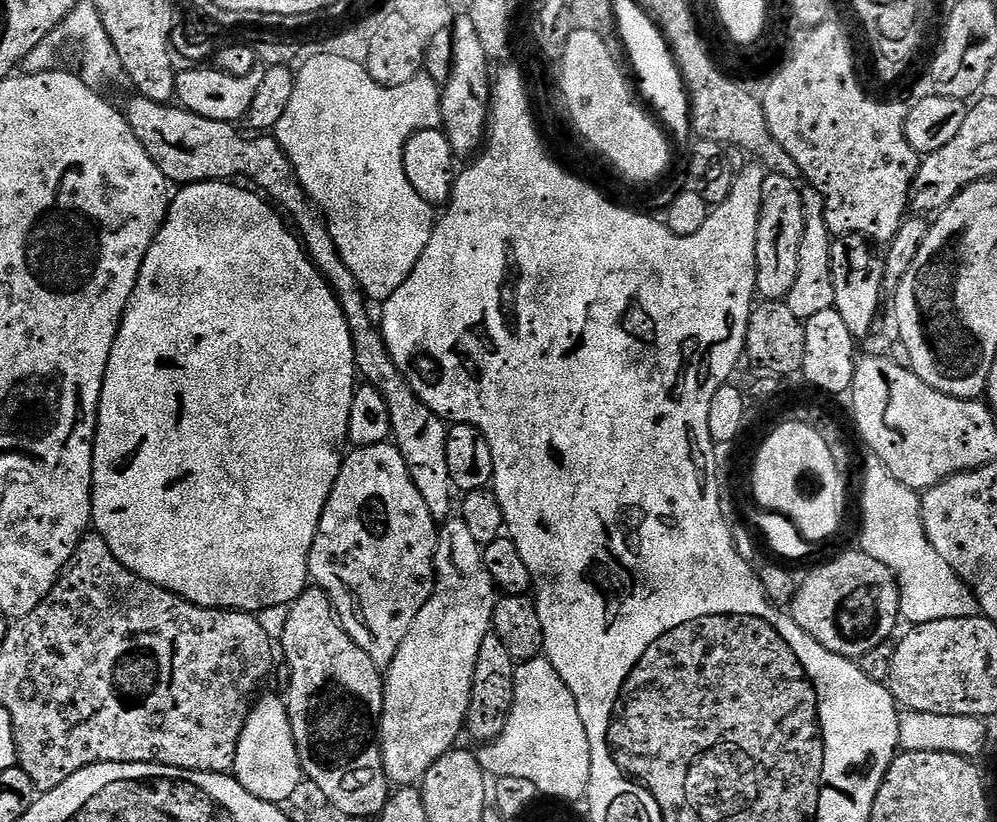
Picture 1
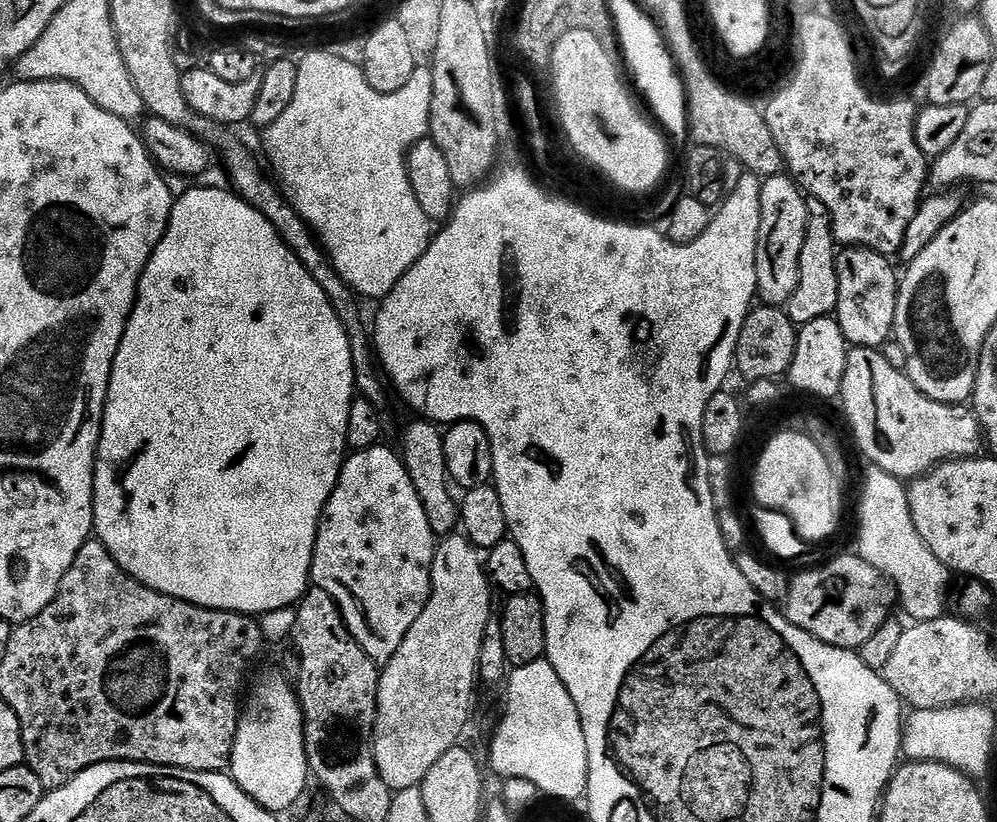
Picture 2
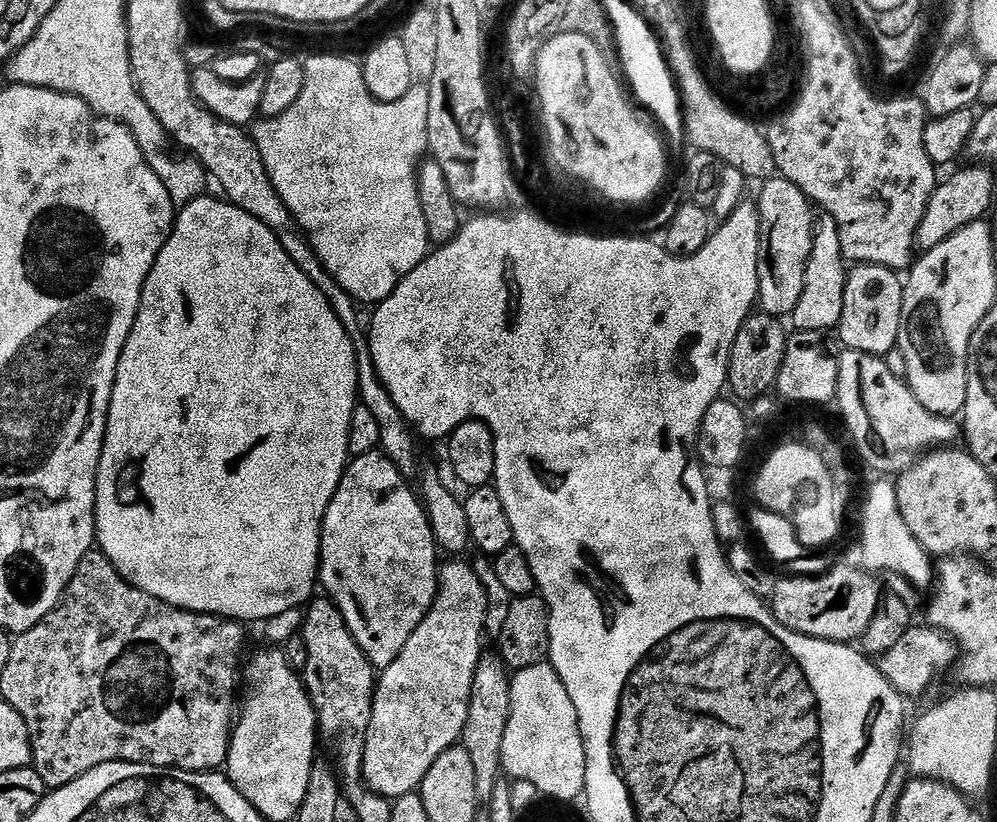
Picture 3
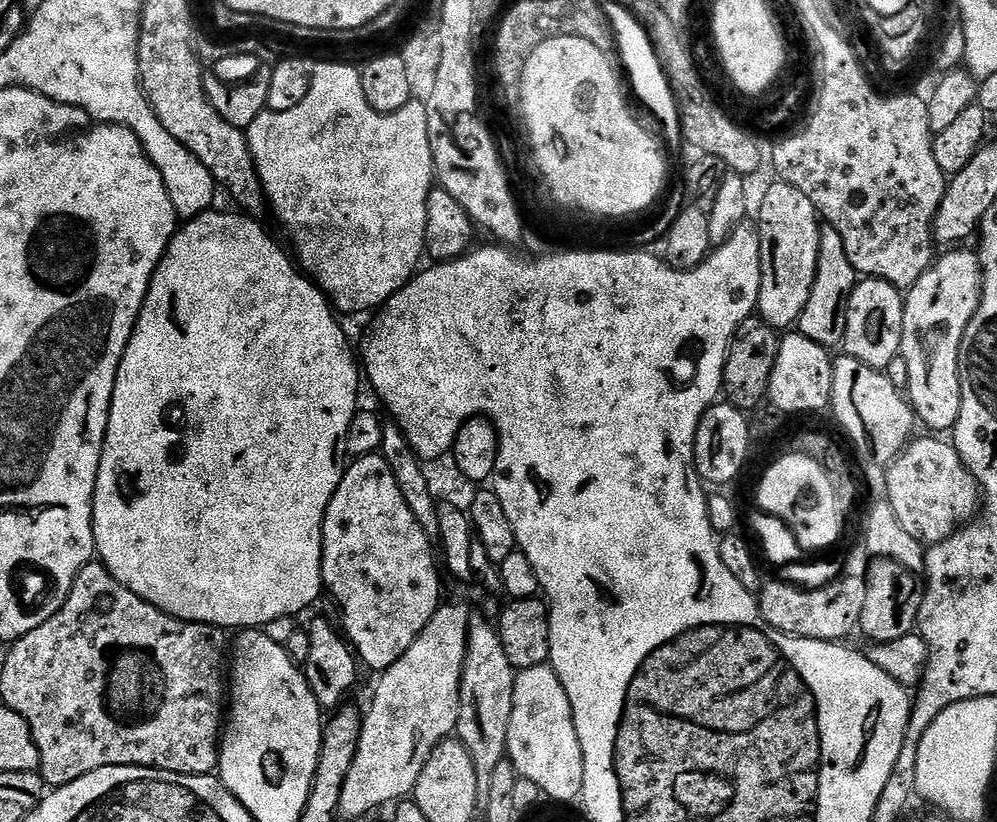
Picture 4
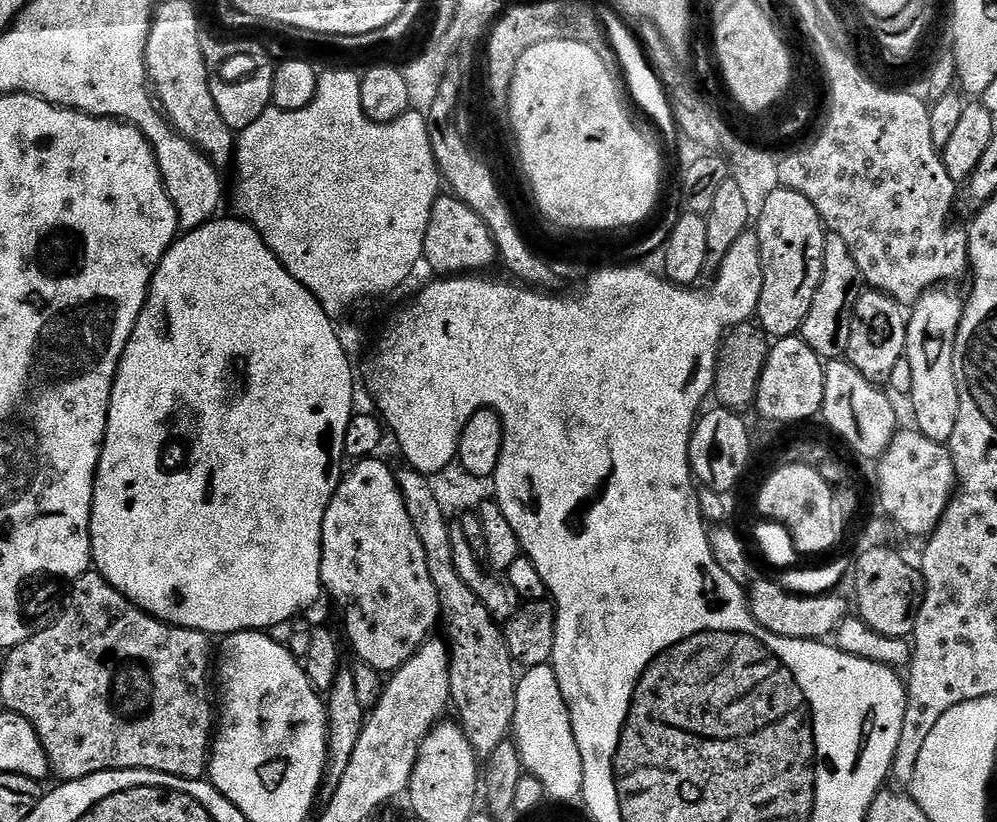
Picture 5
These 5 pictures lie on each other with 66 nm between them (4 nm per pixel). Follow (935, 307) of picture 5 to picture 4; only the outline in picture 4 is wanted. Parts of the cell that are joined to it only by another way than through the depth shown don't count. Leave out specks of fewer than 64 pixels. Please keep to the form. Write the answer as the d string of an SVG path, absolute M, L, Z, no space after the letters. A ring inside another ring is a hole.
M948 250L944 257L933 259L930 267L926 270L926 274L922 274L922 278L918 278L918 282L914 282L914 286L907 289L904 298L904 317L902 318L902 346L900 347L900 355L904 356L907 365L907 373L909 375L909 384L906 389L906 399L912 405L912 410L916 414L917 421L921 425L925 424L925 429L931 430L936 434L944 434L956 427L958 422L958 414L962 410L962 386L960 385L960 347L962 346L962 338L966 326L970 326L970 318L974 318L974 314L980 305L980 257L975 251L960 252L964 250Z

